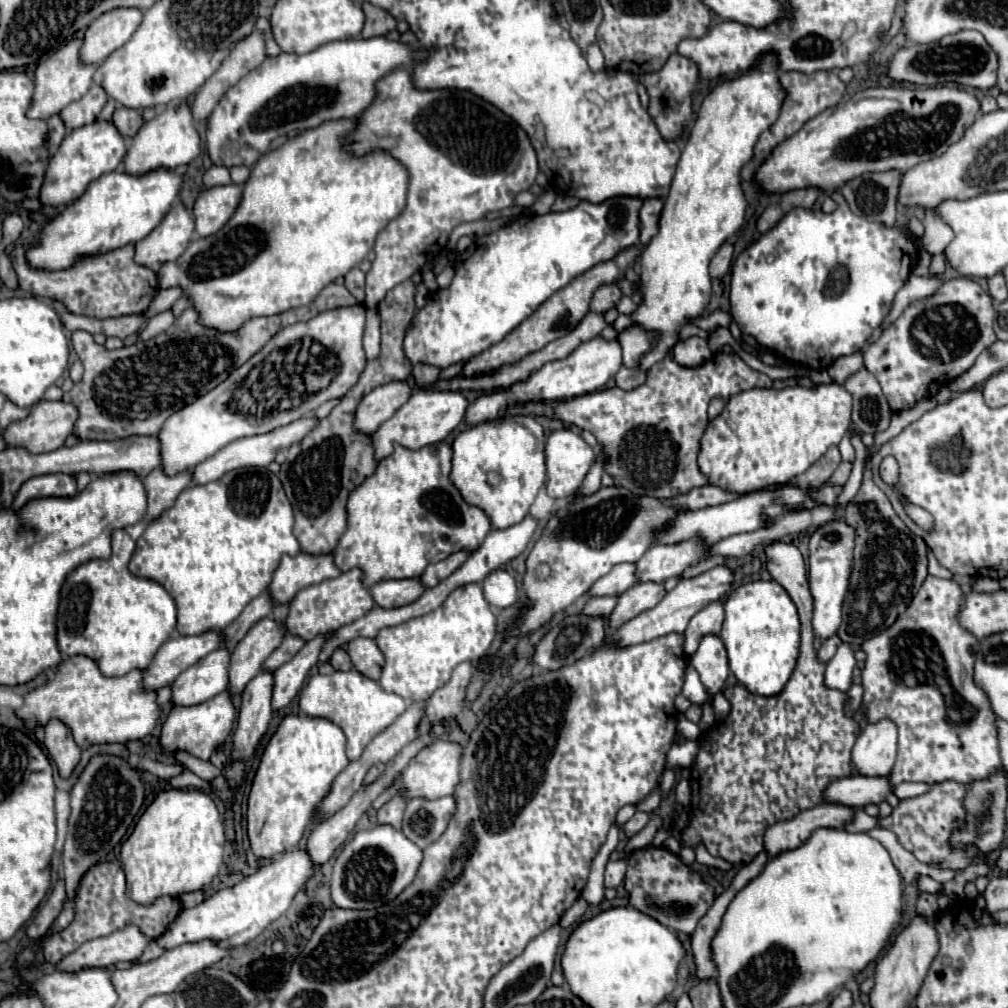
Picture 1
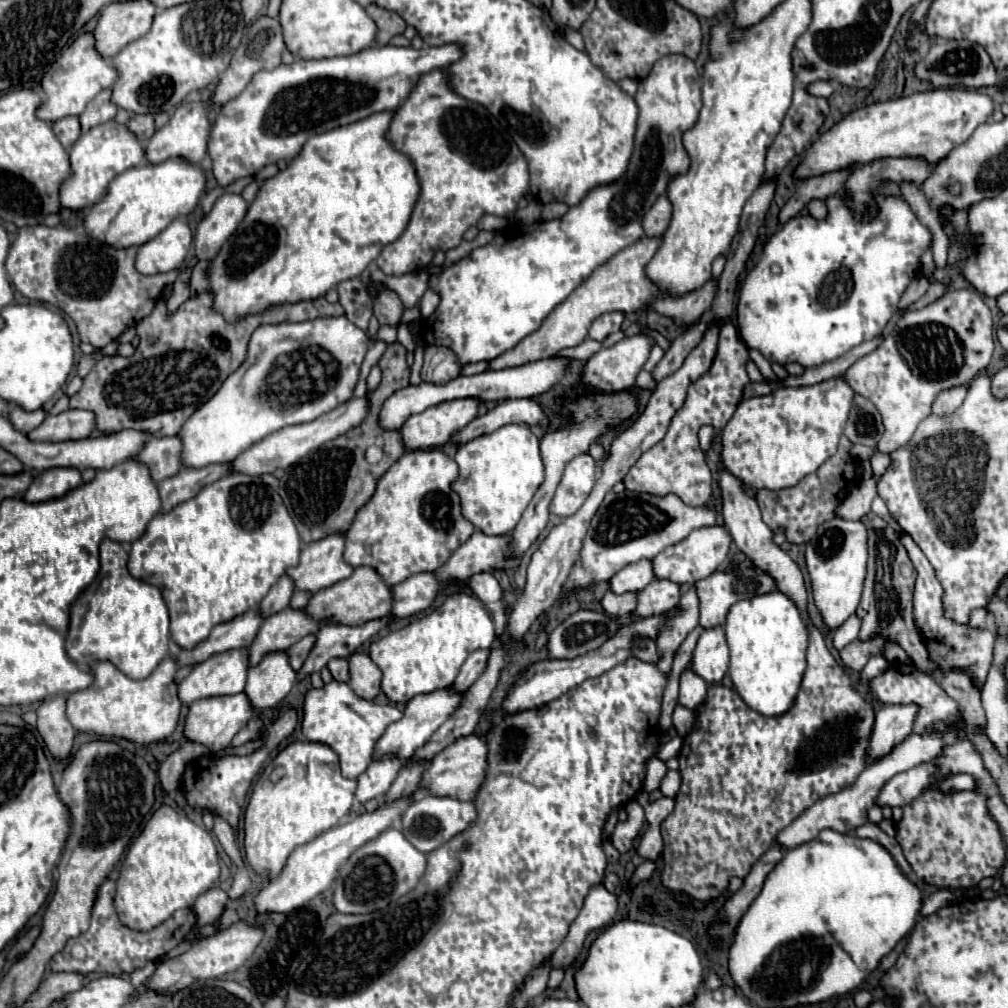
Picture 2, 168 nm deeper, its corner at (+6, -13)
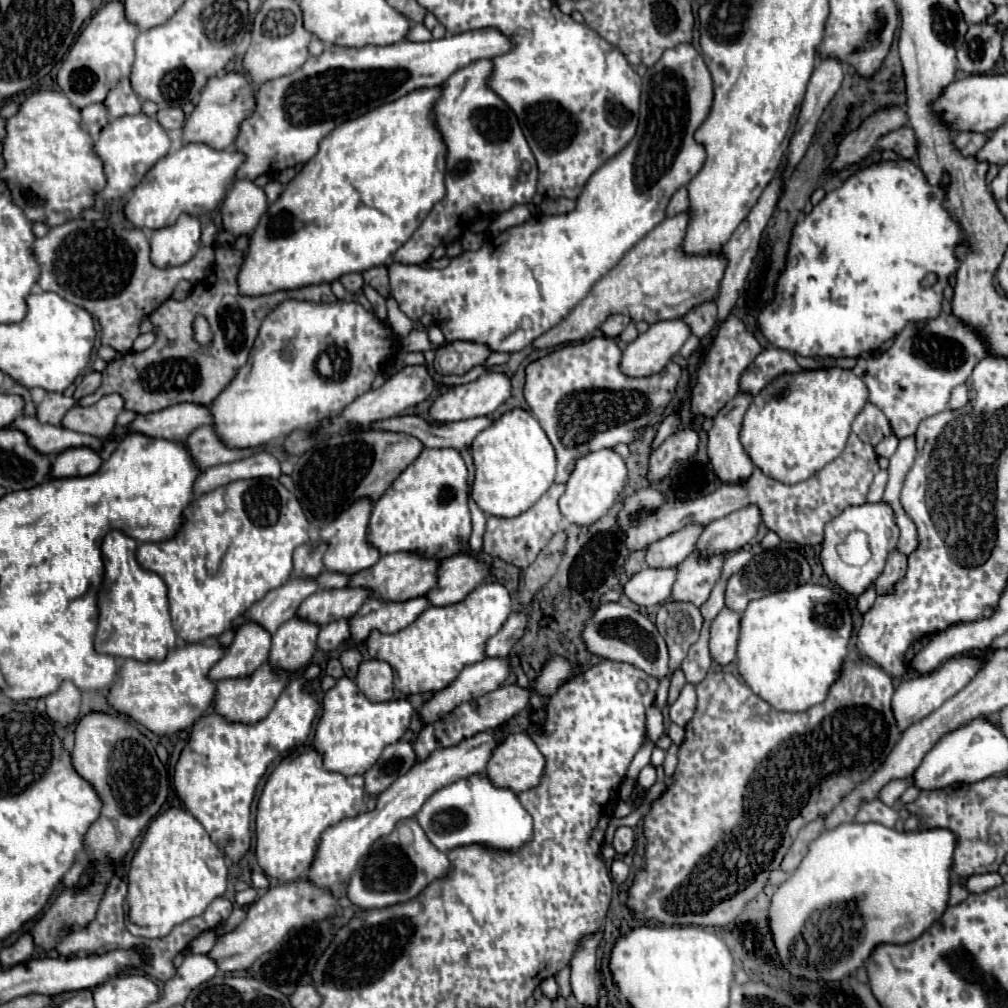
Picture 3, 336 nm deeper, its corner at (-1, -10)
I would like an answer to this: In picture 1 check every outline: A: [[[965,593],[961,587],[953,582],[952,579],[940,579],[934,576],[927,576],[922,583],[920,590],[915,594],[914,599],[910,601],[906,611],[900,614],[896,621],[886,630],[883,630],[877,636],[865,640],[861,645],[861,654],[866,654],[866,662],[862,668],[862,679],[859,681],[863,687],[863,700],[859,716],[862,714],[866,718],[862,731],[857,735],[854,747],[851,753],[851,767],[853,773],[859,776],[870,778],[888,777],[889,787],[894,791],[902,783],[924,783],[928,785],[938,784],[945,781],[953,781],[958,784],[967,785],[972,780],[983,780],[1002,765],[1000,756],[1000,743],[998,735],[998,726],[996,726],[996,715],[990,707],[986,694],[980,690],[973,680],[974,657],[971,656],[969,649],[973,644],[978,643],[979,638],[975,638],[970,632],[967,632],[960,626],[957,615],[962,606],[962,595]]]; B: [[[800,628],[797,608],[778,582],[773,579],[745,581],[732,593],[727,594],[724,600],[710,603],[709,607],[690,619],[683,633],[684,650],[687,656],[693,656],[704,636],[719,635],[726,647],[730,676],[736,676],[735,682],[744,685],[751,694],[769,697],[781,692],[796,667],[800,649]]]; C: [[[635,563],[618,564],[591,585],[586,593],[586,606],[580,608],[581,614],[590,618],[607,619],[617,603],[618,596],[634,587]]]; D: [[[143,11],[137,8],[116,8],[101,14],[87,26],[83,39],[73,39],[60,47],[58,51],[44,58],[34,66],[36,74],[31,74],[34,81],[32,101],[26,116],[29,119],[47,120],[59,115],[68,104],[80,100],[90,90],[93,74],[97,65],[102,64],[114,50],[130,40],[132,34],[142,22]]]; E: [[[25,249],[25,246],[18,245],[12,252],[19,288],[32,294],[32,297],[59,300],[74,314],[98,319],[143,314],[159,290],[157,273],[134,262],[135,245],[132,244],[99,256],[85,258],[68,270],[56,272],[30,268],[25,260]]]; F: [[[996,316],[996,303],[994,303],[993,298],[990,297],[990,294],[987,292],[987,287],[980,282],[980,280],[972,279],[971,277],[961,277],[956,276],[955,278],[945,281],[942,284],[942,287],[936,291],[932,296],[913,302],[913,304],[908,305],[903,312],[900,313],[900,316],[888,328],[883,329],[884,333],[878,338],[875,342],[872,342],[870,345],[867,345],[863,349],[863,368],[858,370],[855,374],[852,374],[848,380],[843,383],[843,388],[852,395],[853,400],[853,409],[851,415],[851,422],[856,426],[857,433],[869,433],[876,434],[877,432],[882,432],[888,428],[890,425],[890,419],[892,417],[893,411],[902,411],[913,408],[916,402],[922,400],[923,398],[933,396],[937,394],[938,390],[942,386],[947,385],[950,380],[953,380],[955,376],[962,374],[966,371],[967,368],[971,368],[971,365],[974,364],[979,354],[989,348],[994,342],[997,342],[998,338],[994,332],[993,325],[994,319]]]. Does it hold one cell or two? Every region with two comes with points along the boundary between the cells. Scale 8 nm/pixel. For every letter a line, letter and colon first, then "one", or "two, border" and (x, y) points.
A: two, border (864, 724), (888, 719), (896, 729), (896, 758), (888, 777)
B: two, border (722, 601), (724, 612), (719, 634)
C: two, border (588, 597), (602, 595), (616, 597)
D: two, border (83, 39), (78, 50), (78, 59), (84, 64), (92, 63), (96, 65)
E: one
F: two, border (864, 367), (875, 377), (892, 411)

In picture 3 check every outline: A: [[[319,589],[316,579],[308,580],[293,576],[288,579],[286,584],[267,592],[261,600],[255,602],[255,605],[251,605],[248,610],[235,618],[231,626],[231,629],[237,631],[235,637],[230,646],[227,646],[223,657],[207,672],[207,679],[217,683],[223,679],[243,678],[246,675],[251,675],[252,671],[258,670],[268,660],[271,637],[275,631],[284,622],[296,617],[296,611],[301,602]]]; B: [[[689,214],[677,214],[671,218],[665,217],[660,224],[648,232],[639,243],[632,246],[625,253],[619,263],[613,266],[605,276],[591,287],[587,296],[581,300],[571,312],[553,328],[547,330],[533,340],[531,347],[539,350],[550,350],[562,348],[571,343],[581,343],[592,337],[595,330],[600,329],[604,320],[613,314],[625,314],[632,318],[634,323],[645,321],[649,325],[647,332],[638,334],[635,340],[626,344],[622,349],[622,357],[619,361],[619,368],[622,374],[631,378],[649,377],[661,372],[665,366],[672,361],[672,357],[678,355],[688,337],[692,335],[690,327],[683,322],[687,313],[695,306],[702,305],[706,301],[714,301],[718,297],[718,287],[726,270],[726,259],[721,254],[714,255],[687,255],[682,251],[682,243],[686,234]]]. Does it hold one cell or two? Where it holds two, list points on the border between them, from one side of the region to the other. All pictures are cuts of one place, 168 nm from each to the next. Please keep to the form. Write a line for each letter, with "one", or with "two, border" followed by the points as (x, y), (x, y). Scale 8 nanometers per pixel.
A: two, border (237, 630), (244, 623), (257, 622), (271, 635)
B: two, border (681, 319), (673, 318), (655, 321), (650, 325)

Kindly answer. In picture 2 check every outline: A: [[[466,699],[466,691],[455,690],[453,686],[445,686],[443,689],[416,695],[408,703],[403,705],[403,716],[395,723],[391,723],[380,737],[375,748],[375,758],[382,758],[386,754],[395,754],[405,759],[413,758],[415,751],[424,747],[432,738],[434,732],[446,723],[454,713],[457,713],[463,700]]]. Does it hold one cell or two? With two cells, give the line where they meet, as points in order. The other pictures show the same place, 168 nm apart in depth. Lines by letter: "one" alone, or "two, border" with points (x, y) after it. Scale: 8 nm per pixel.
A: one

